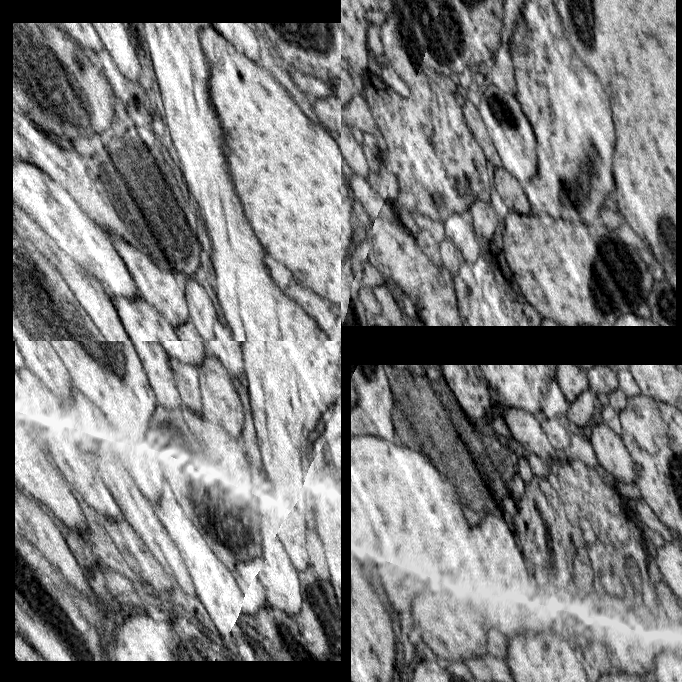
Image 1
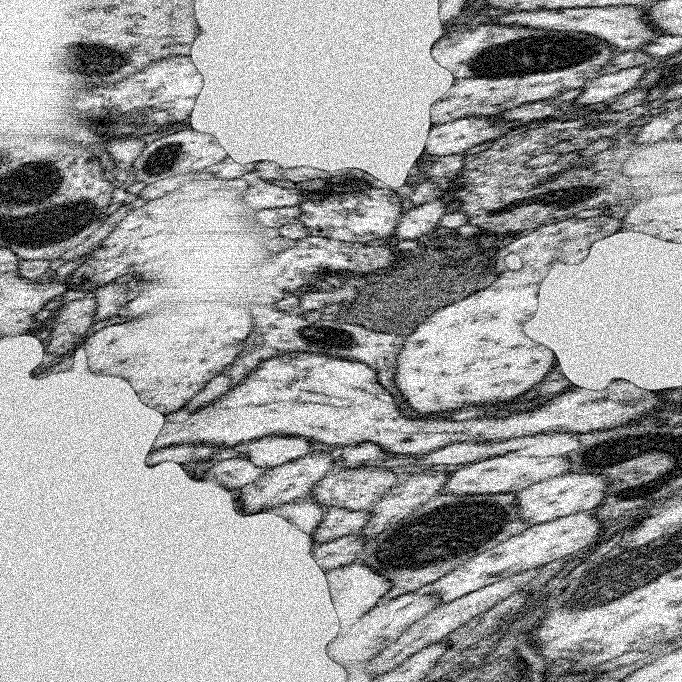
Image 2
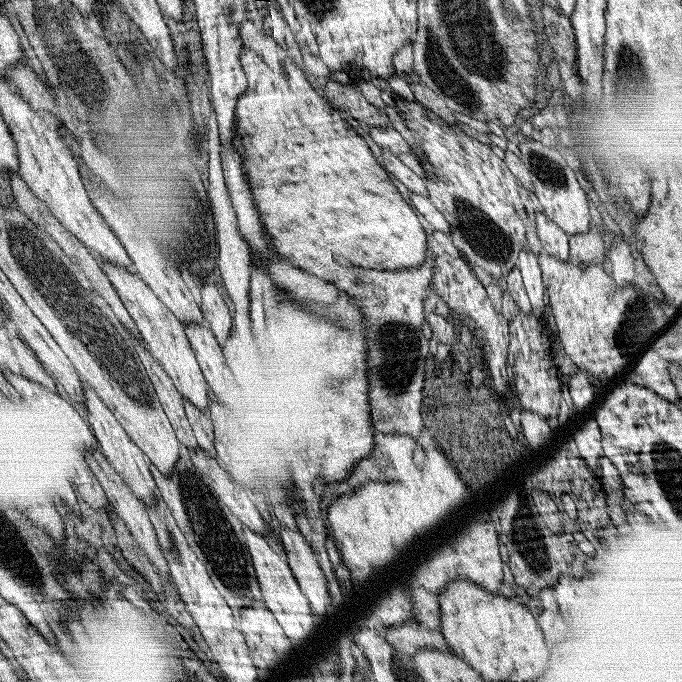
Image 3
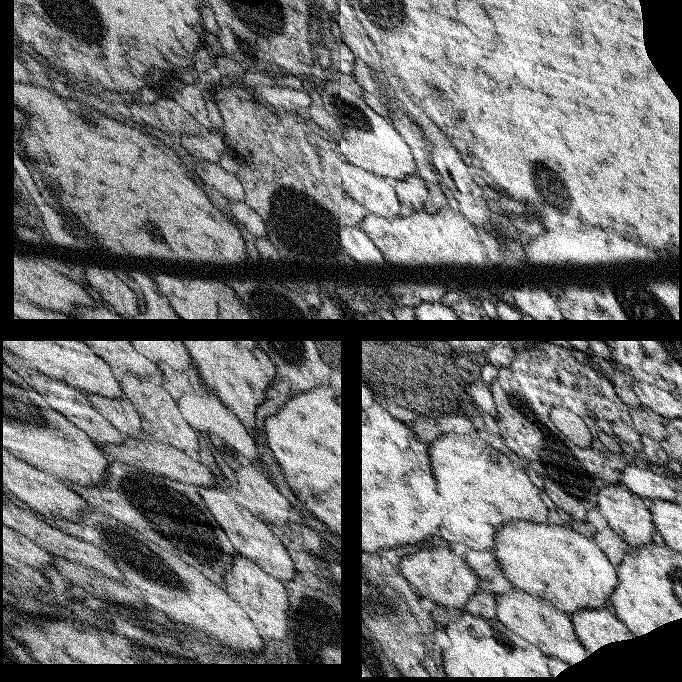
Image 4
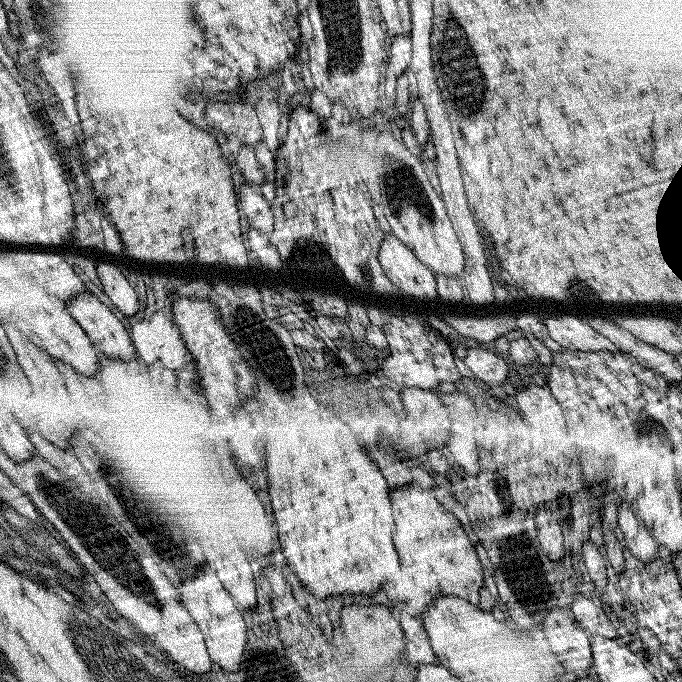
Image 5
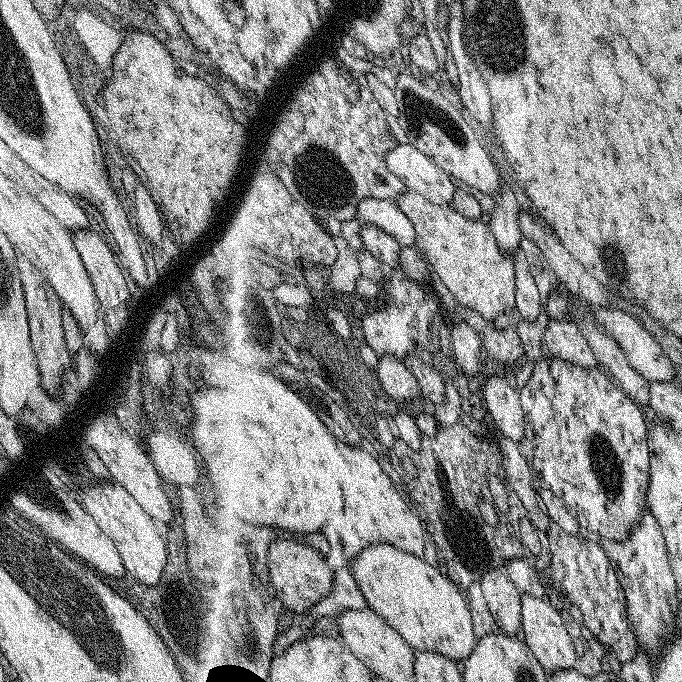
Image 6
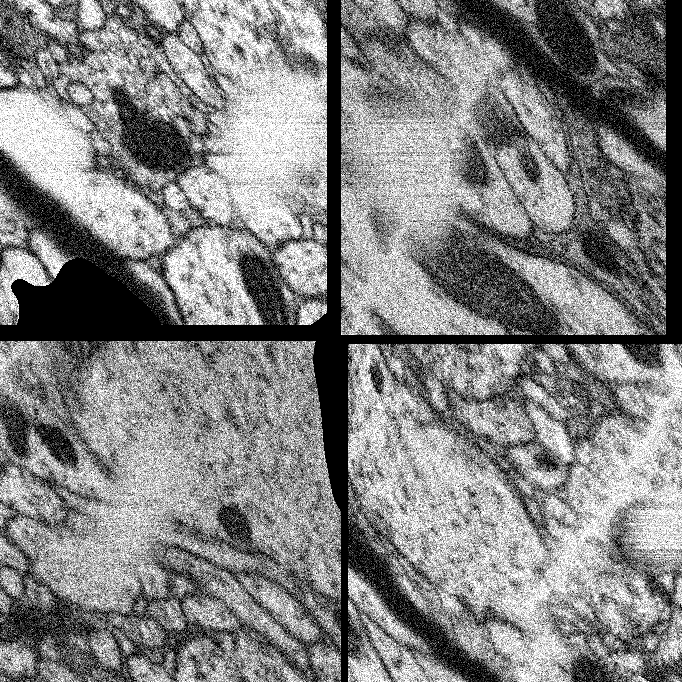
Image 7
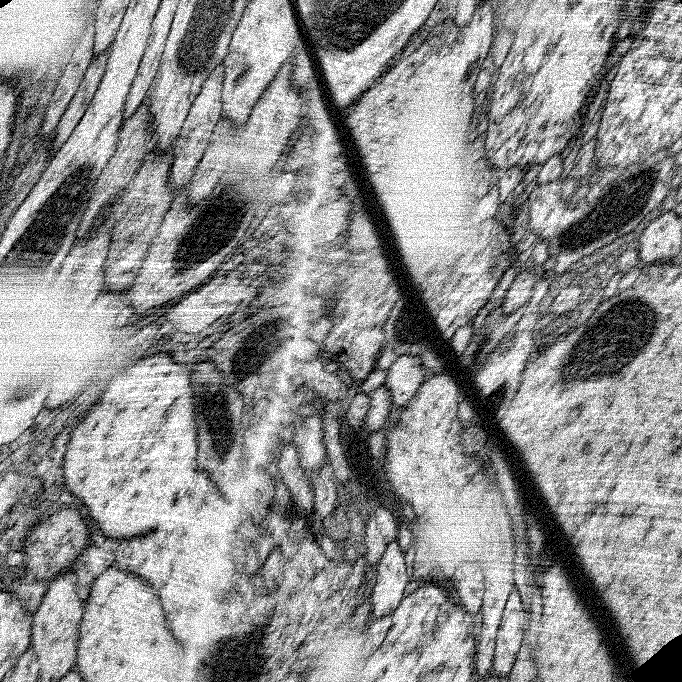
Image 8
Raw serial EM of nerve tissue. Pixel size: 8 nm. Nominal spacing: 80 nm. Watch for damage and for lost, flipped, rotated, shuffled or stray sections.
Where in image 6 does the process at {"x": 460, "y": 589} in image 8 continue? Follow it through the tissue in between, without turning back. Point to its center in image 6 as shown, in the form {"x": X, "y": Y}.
{"x": 565, "y": 343}

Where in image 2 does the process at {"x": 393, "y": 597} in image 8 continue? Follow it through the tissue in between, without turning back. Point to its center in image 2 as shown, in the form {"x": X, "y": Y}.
{"x": 458, "y": 137}

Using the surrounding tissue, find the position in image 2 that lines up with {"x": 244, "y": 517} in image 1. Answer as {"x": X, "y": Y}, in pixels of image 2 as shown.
{"x": 475, "y": 507}

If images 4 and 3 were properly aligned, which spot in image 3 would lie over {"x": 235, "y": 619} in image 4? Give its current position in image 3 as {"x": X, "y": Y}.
{"x": 238, "y": 653}

